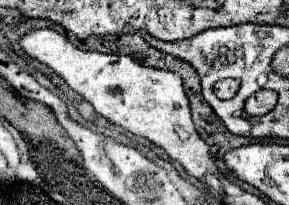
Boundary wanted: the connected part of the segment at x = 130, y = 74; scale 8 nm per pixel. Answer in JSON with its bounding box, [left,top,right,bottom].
[18,29,216,179]

